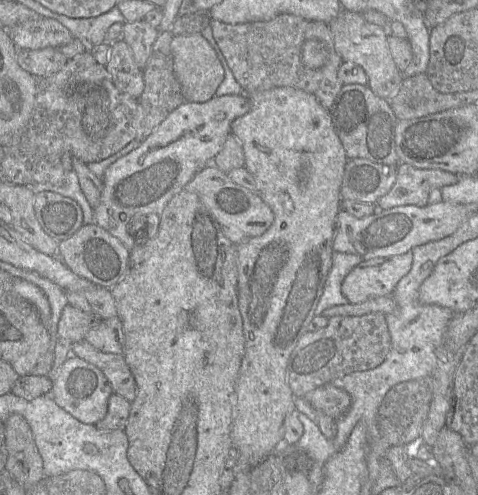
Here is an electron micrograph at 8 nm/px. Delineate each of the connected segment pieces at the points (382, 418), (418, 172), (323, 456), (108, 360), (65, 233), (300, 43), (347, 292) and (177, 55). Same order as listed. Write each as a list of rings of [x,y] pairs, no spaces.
[[[431,376],[406,381],[393,386],[382,400],[377,413],[381,438],[391,446],[404,446],[420,438],[433,394]]]
[[[399,163],[392,189],[375,204],[379,209],[412,205],[423,207],[429,202],[431,190],[457,183],[459,175],[439,169],[419,169]]]
[[[299,412],[304,432],[295,444],[307,451],[315,465],[324,465],[336,453],[332,440],[324,436],[319,427],[304,413]]]
[[[86,340],[72,344],[71,354],[99,368],[115,394],[130,403],[136,397],[136,382],[123,354],[106,353],[96,349]]]
[[[56,192],[35,194],[34,210],[43,230],[58,242],[68,239],[84,225],[78,203]]]
[[[279,14],[268,21],[242,24],[227,24],[211,19],[212,34],[235,79],[250,94],[275,87],[294,87],[313,94],[320,105],[329,110],[343,84],[338,78],[338,69],[343,62],[337,53],[328,24],[306,20],[292,14]]]
[[[411,251],[391,257],[375,258],[357,264],[344,278],[341,291],[349,303],[391,295],[397,283],[411,269]]]
[[[201,33],[174,35],[171,41],[173,71],[182,94],[189,102],[206,102],[216,95],[223,81],[224,69],[212,46]]]

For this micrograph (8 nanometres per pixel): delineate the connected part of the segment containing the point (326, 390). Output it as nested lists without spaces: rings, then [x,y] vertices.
[[[331,383],[309,391],[303,398],[314,409],[334,419],[343,416],[351,406],[351,396],[349,393],[333,386]]]

